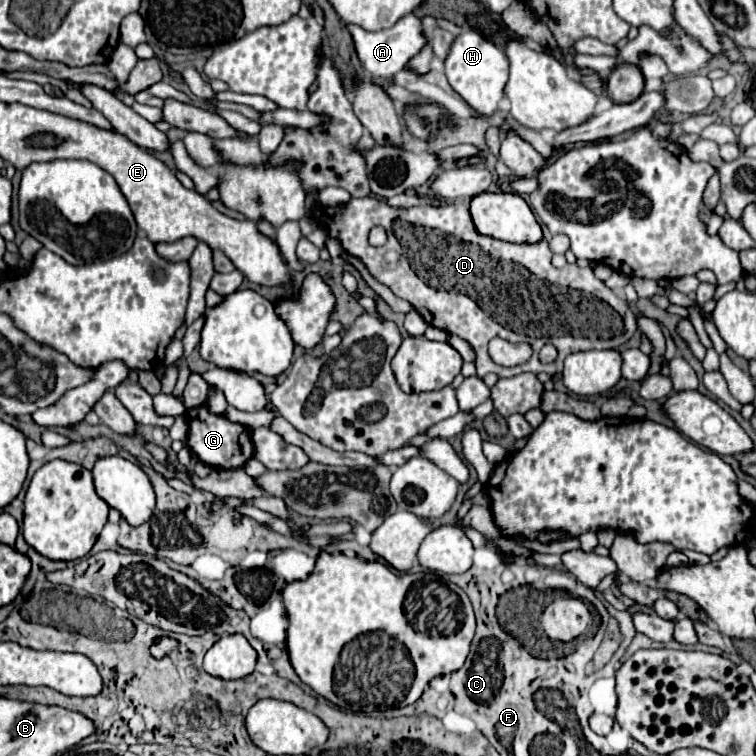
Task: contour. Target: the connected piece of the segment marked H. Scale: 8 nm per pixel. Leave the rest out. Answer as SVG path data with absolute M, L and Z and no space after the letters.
M475 30L461 32L455 36L449 54L445 58L445 76L455 92L461 94L461 98L479 114L493 116L497 112L497 106L501 102L505 82L509 80L509 62L500 47L484 38Z

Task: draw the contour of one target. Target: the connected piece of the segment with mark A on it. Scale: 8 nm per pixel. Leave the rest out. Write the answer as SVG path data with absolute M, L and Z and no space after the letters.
M407 14L391 28L377 30L377 32L369 32L359 26L347 26L347 28L351 32L355 51L365 70L371 76L381 76L381 78L391 78L399 70L403 70L405 62L409 62L409 58L413 58L413 54L417 54L417 50L421 50L425 42L425 36L421 32L421 20L415 14Z

